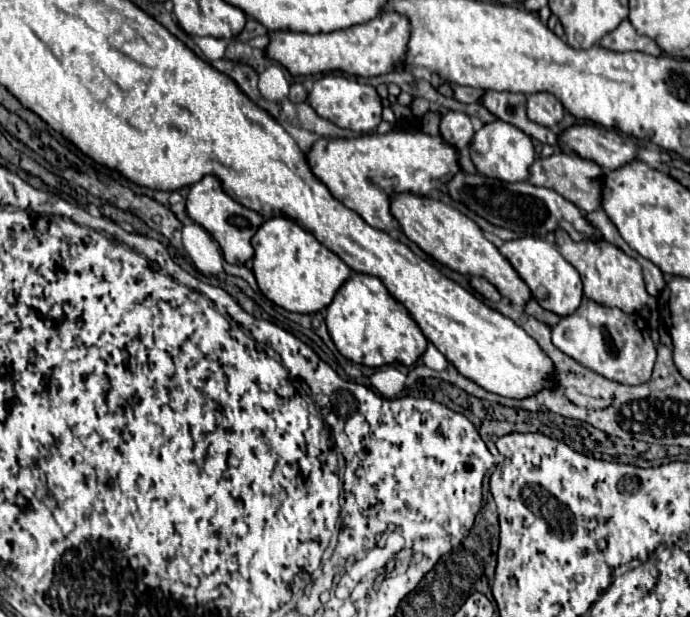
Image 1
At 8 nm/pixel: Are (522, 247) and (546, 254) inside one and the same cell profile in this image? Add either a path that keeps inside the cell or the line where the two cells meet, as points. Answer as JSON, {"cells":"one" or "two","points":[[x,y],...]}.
{"cells":"one","points":[[534,248]]}

